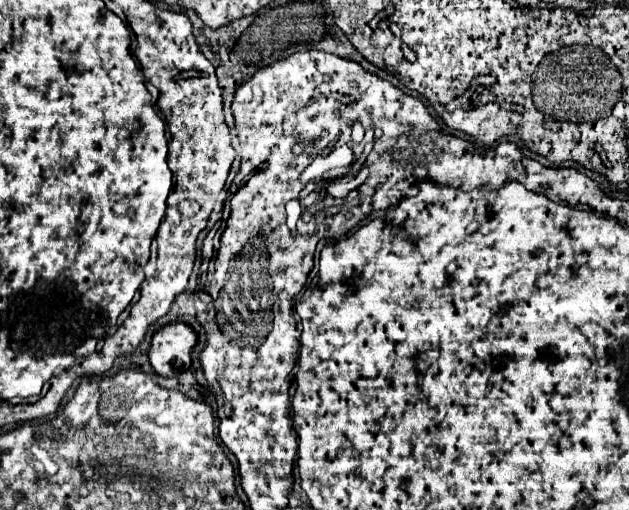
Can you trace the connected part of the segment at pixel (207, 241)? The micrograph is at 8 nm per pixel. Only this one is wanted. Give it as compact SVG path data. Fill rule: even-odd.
M220 221L206 235L205 239L203 240L202 245L202 266L200 268L201 272L205 272L207 270L209 261L214 256L214 246L213 246L213 238L218 231L220 231L224 226L224 222Z

